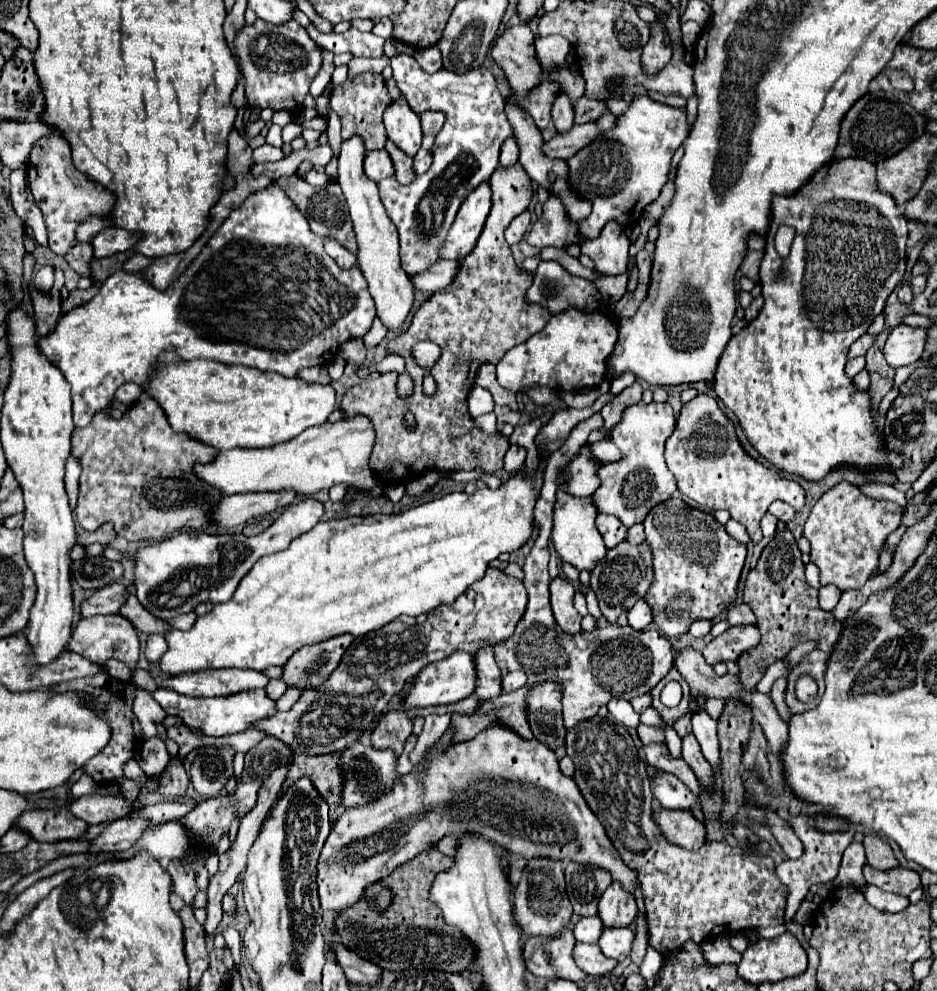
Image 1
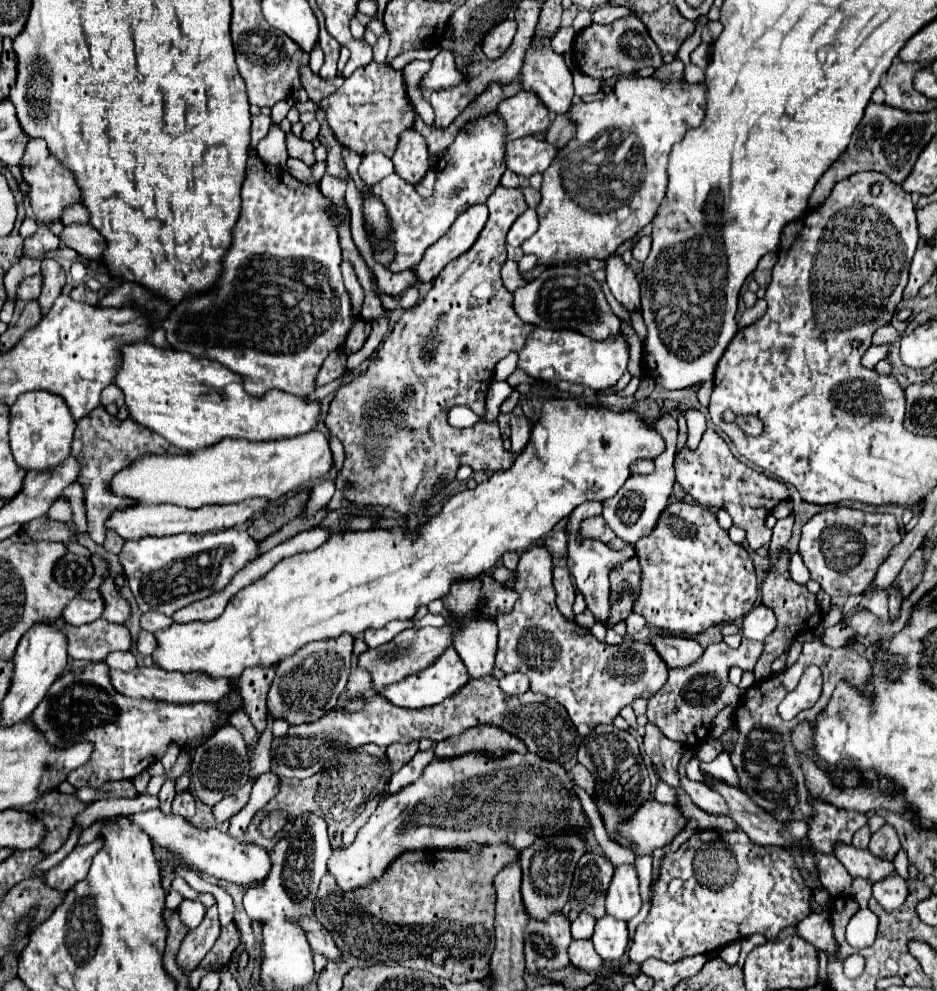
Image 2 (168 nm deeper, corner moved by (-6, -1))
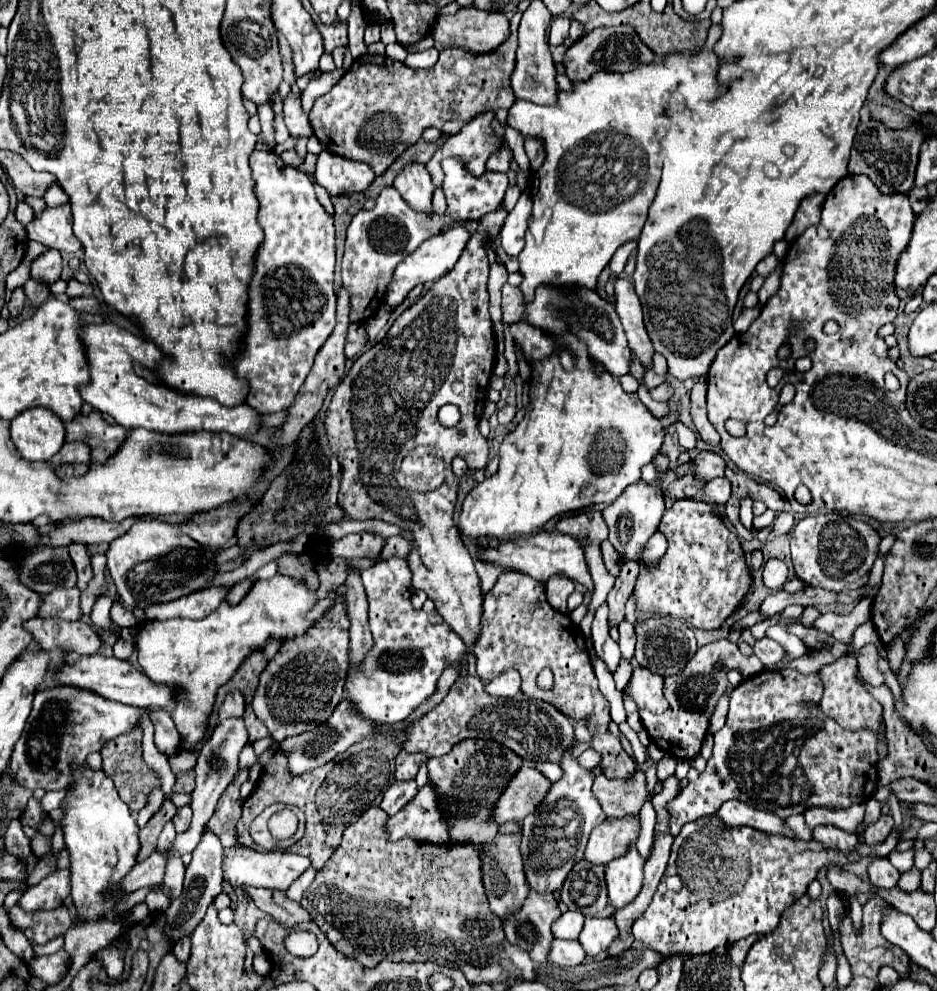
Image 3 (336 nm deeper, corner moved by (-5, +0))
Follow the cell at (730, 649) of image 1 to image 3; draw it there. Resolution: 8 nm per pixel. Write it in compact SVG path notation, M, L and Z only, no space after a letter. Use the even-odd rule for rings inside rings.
M717 640L699 648L681 674L665 678L665 698L669 702L669 708L663 714L651 714L649 710L639 710L645 730L661 750L675 756L677 760L693 760L699 754L717 700L725 692L731 694L733 690L727 680L727 672L731 669L739 670L743 678L747 679L762 672L763 665L759 658L755 658L755 654L743 656L737 644L729 640ZM717 664L721 664L721 668L717 668Z

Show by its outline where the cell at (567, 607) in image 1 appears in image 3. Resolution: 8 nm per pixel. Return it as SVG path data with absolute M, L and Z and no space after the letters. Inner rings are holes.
M557 574L551 582L547 582L547 600L555 610L567 614L567 598L573 590L575 582L571 582L571 578L563 578L563 574Z

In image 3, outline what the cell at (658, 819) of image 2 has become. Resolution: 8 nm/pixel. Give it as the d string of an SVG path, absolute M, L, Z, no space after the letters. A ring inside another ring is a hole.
M607 818L591 832L585 858L593 864L607 864L627 854L629 846L639 840L639 834L639 818Z

